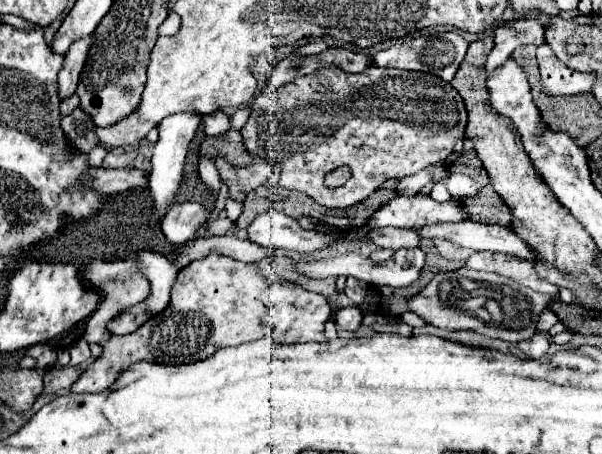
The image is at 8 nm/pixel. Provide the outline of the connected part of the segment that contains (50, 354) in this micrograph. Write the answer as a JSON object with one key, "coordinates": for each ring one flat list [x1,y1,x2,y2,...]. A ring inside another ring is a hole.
{"coordinates":[[39,343,27,348,26,355,38,360,40,369,47,369,55,364,57,351,48,344]]}

